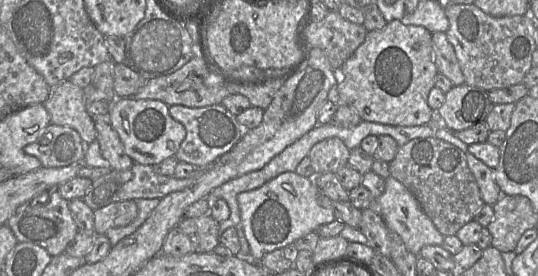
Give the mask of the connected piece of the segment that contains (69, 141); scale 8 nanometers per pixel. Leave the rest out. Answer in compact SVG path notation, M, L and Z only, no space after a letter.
M51 123L24 152L38 158L41 167L57 168L83 162L86 146L75 129Z

